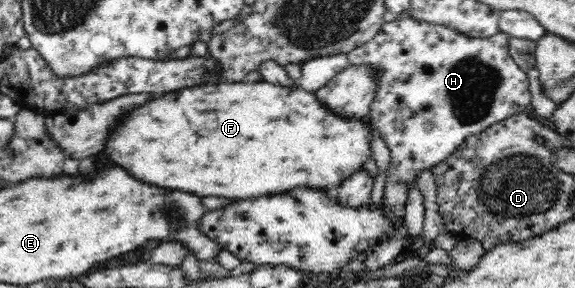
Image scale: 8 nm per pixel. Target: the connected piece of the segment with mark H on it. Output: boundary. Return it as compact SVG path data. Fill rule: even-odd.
M401 17L391 23L382 23L381 30L369 41L348 52L350 64L365 64L380 72L378 89L368 111L369 121L379 130L390 149L390 162L385 175L383 203L385 219L389 221L388 238L376 243L367 252L364 264L367 272L377 272L399 260L398 256L408 239L405 228L405 207L410 191L409 183L416 184L420 174L430 171L443 162L465 138L479 134L487 126L495 124L519 112L526 111L532 101L529 81L525 71L507 53L509 37L499 31L489 38L469 38L445 26L413 21Z

